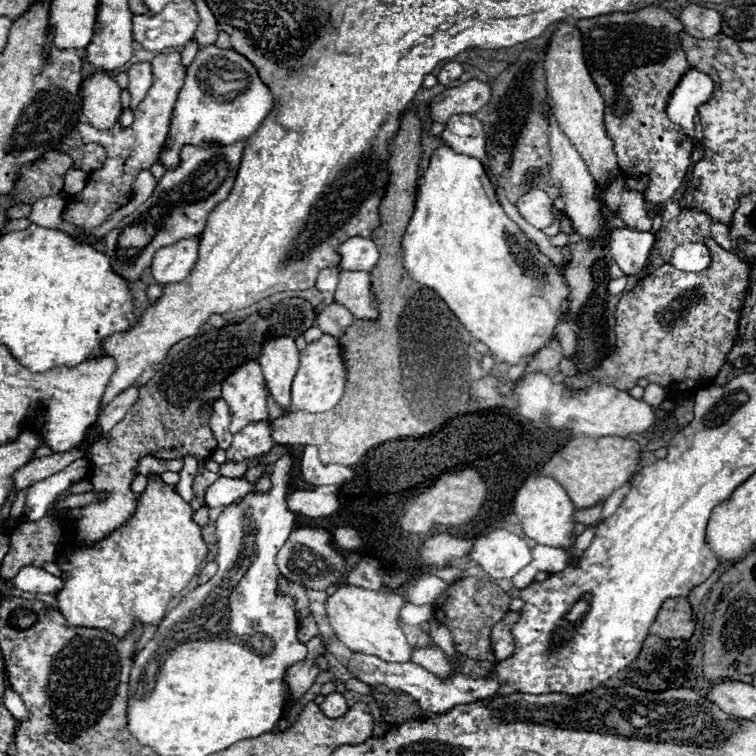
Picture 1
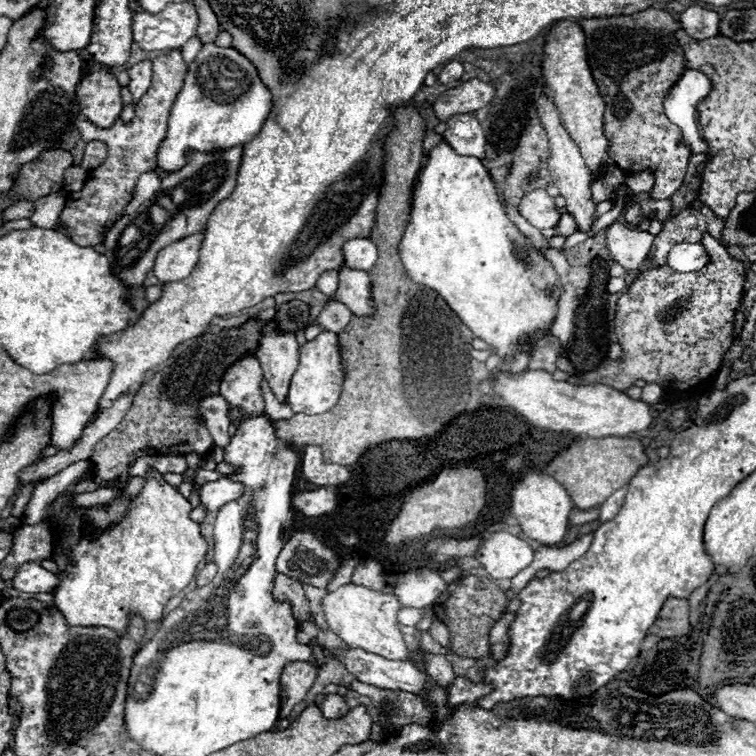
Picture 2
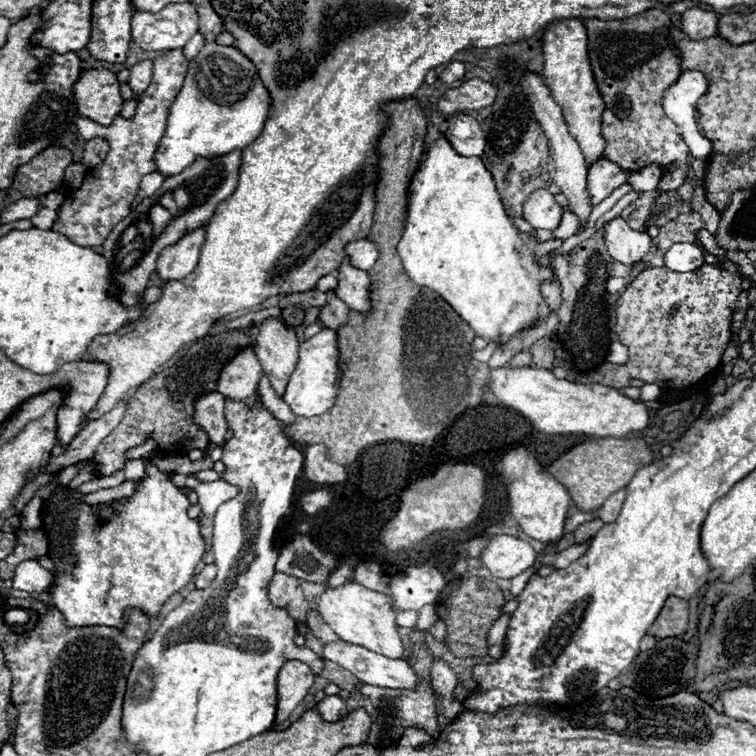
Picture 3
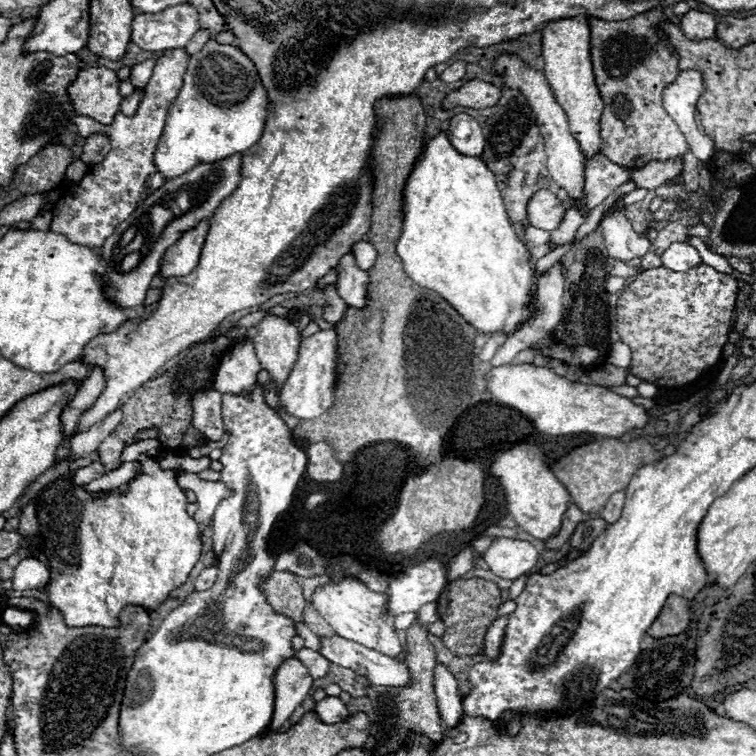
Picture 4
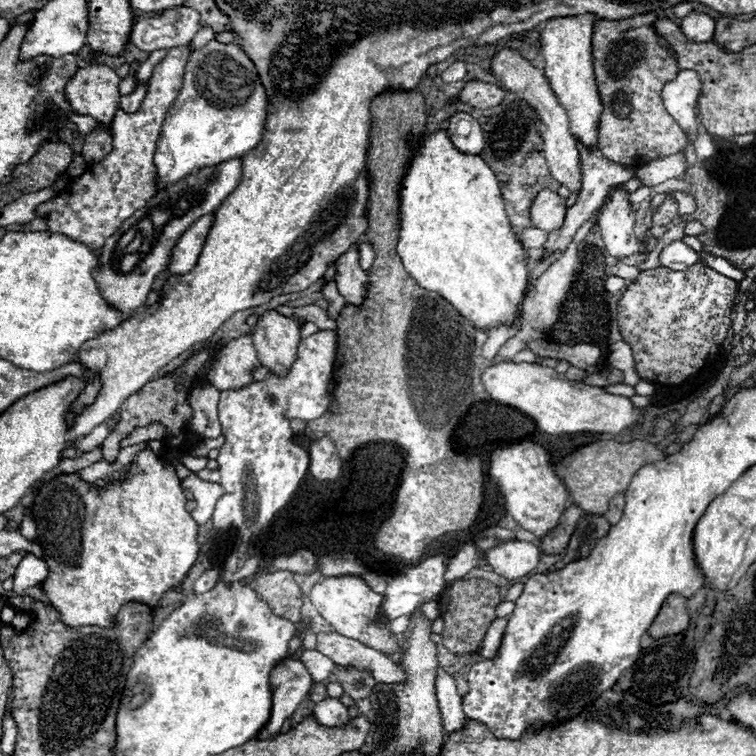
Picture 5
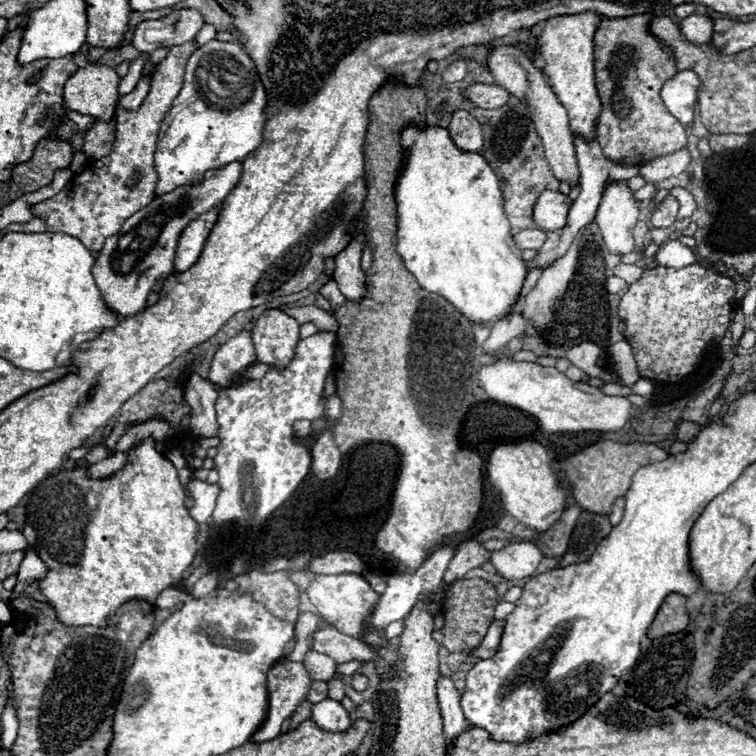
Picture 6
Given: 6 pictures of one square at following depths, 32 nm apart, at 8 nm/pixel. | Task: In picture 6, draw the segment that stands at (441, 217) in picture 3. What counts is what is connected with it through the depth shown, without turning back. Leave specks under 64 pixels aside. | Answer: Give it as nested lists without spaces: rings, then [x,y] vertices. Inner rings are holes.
[[[406,126],[400,134],[404,162],[396,180],[396,212],[398,212],[398,254],[406,268],[416,276],[418,284],[440,294],[454,304],[466,318],[484,324],[496,322],[510,314],[512,304],[524,284],[526,268],[520,258],[522,250],[510,234],[510,222],[504,216],[504,200],[500,184],[484,156],[460,150],[446,128],[440,126]]]

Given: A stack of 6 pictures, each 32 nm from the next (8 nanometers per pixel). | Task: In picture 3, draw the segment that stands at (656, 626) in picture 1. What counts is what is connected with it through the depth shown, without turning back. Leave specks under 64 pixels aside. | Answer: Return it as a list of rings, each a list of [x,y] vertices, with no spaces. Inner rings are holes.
[[[670,596],[660,610],[654,626],[650,626],[648,634],[656,638],[668,638],[668,636],[680,636],[688,628],[688,600]]]

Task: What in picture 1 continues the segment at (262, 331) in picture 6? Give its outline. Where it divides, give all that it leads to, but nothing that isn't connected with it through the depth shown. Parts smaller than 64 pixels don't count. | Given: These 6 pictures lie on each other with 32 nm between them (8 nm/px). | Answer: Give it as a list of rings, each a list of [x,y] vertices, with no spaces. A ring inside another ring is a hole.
[[[268,336],[258,356],[264,380],[282,408],[290,408],[290,386],[298,370],[298,352],[292,336]]]

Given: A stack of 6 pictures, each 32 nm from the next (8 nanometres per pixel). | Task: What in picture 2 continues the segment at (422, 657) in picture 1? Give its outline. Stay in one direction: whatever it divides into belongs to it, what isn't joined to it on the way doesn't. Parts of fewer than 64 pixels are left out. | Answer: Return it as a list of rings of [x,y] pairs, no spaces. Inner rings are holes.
[[[426,654],[426,658],[428,658],[428,674],[436,680],[438,686],[448,688],[456,678],[450,662],[444,656],[434,656],[434,654]]]

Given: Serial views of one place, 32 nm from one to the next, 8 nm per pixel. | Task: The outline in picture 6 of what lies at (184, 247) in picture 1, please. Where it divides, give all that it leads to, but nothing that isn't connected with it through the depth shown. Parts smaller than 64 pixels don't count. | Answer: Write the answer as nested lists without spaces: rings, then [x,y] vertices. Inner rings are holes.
[[[214,206],[212,210],[194,218],[182,230],[180,240],[178,240],[178,248],[176,248],[176,256],[174,256],[174,266],[176,266],[174,272],[186,272],[198,260],[198,256],[204,248],[204,242],[218,220],[218,212],[220,212],[220,208]]]

